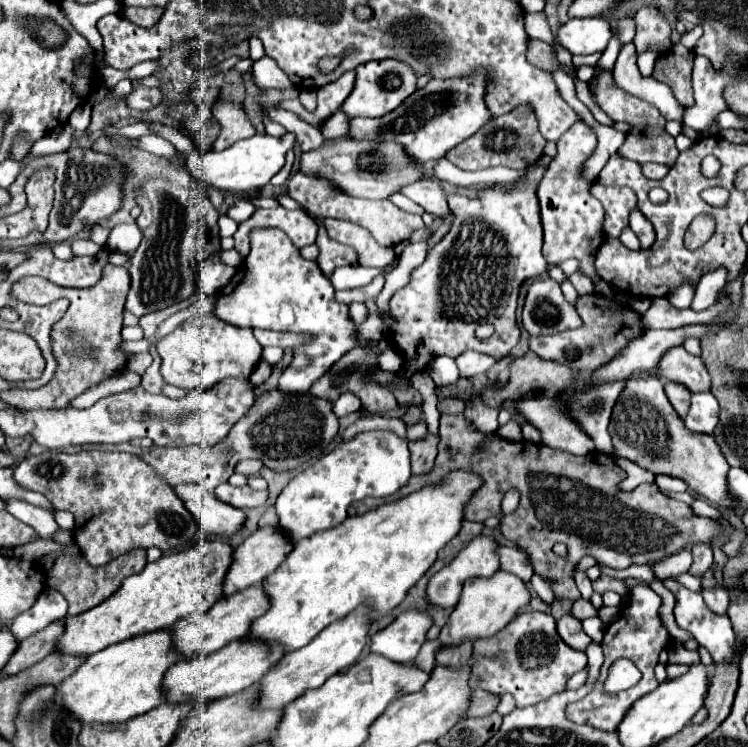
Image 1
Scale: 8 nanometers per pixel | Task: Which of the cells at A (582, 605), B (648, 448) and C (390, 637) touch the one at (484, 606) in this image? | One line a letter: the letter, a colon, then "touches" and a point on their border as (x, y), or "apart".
A: apart
B: apart
C: touches (419, 650)

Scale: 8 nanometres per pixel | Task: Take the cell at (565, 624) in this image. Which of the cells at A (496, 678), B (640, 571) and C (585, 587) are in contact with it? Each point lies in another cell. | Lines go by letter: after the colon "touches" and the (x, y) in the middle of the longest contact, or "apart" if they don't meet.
A: touches (565, 641)
B: apart
C: apart

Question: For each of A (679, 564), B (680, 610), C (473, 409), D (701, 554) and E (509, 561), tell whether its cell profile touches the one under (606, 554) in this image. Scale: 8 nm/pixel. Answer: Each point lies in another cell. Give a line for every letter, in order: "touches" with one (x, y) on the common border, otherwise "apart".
A: touches (669, 555)
B: apart
C: touches (473, 427)
D: touches (703, 543)
E: touches (527, 557)

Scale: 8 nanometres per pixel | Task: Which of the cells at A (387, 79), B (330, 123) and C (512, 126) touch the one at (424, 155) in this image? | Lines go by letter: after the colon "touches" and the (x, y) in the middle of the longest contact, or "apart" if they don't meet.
A: touches (386, 113)
B: touches (347, 127)
C: touches (468, 137)

